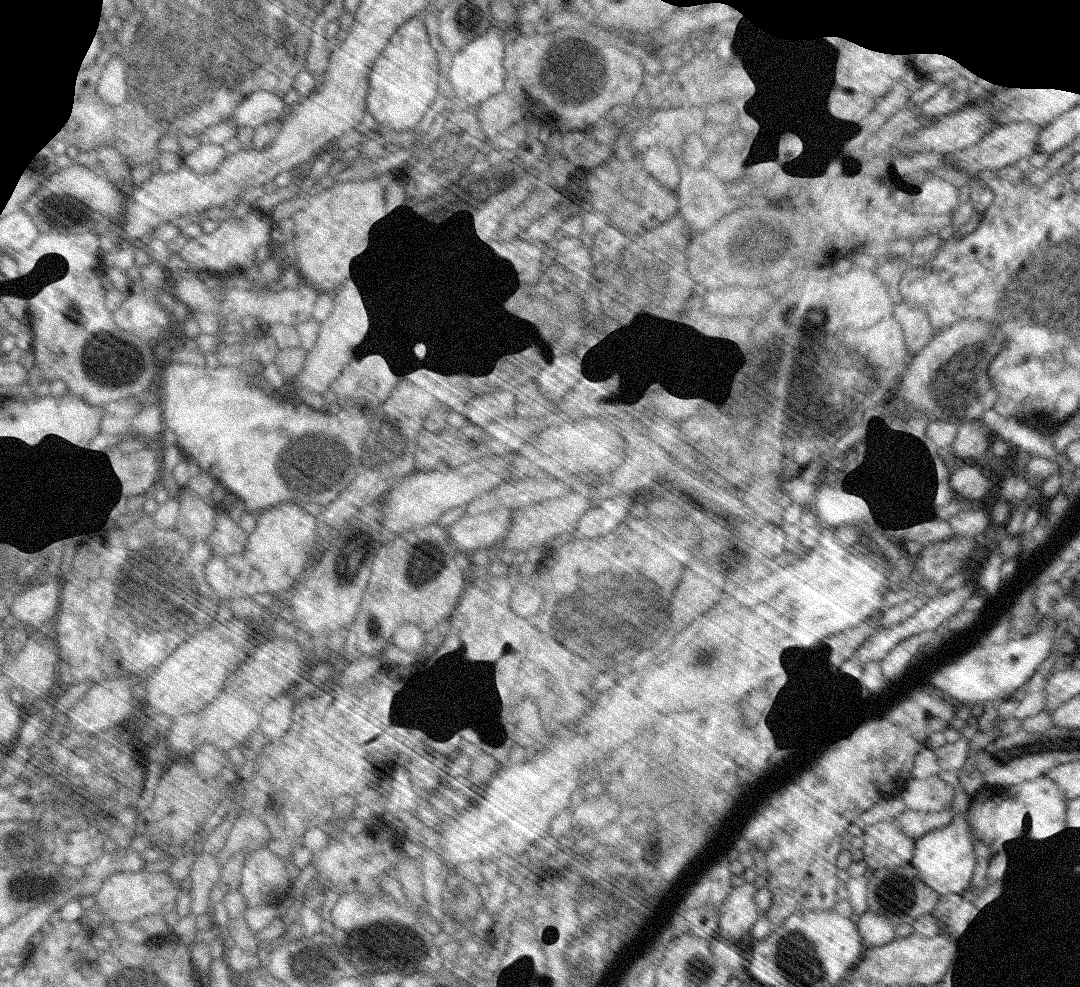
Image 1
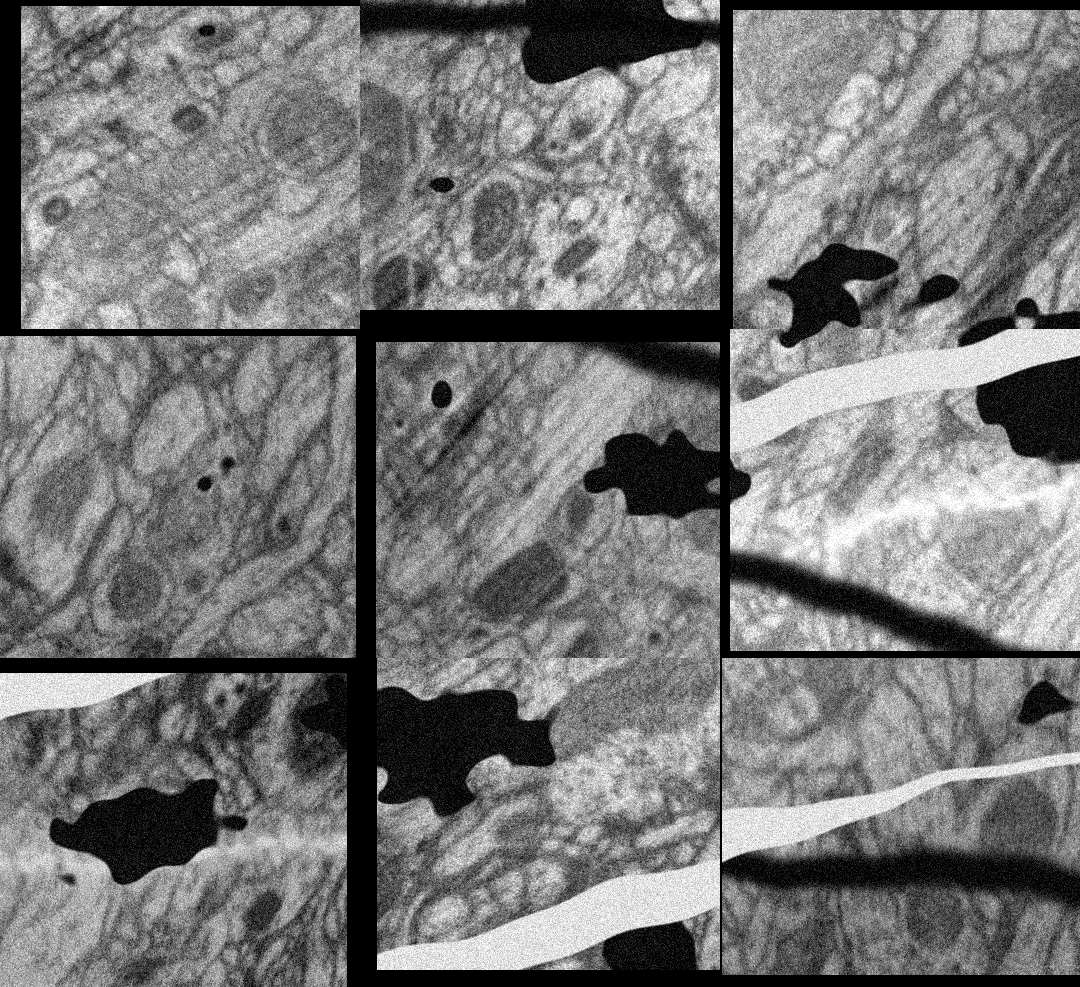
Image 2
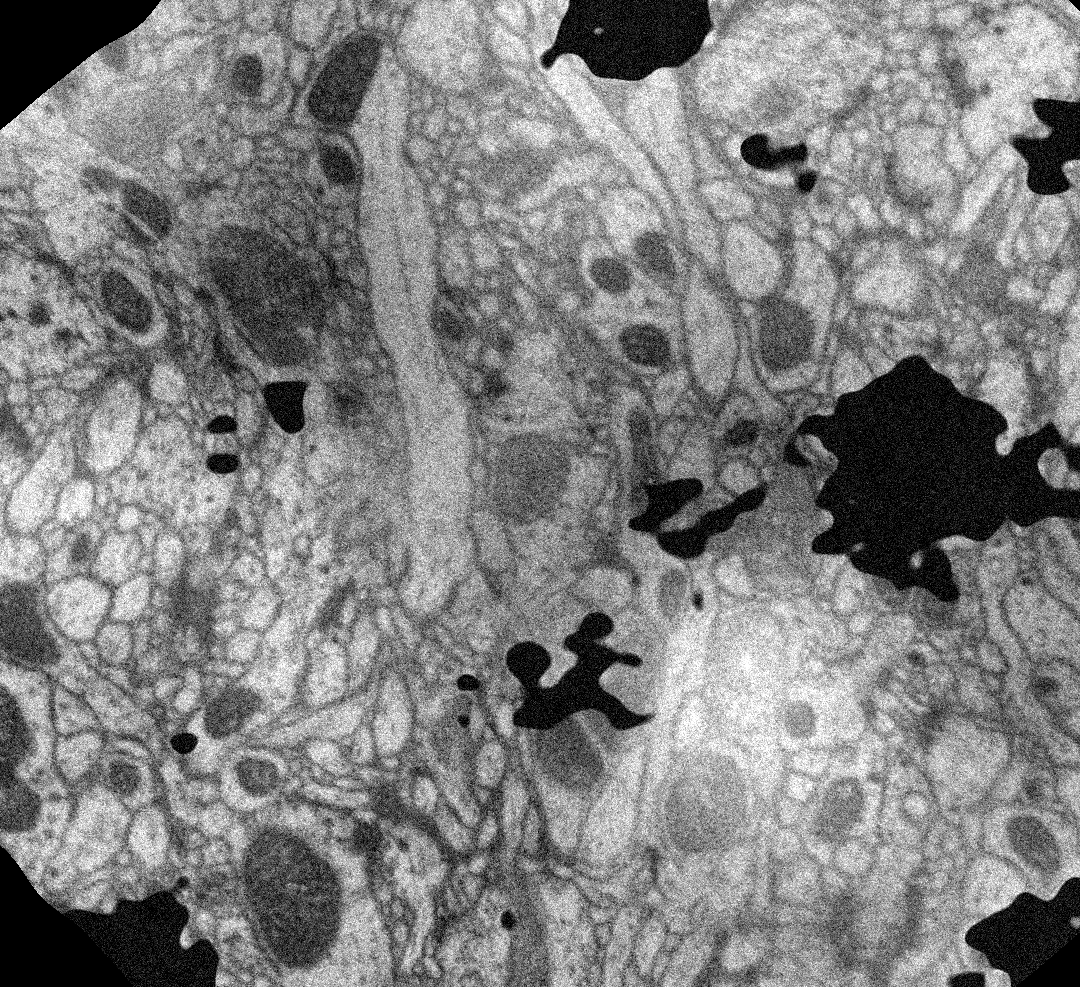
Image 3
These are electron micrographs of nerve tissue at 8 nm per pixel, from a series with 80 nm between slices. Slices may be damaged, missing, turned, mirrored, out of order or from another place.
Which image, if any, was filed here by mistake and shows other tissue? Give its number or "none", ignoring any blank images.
none

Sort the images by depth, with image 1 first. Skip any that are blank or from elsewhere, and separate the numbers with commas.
1, 2, 3

